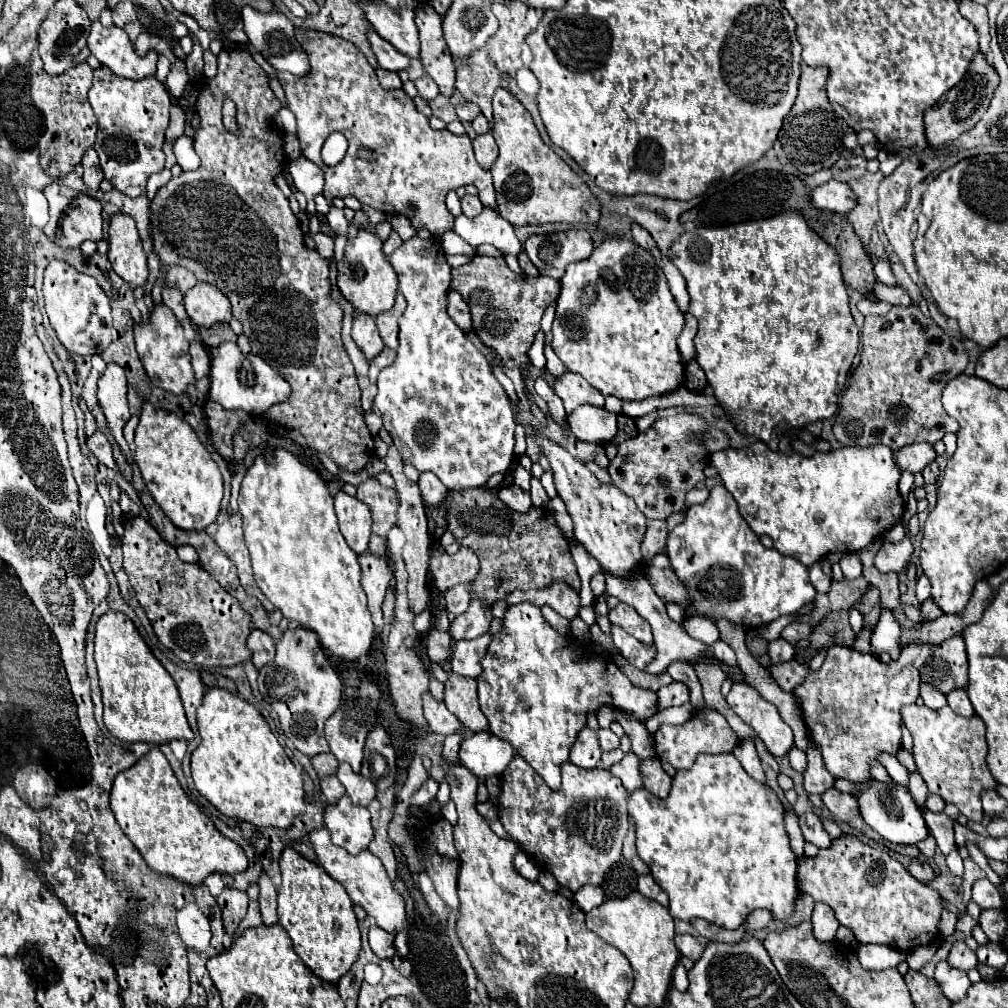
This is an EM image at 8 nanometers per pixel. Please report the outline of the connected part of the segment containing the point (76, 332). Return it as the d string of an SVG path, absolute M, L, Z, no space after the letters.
M50 261L44 271L44 307L50 319L50 325L56 331L60 343L76 355L94 355L102 353L112 339L112 313L110 299L90 275L84 275L70 267L66 261Z

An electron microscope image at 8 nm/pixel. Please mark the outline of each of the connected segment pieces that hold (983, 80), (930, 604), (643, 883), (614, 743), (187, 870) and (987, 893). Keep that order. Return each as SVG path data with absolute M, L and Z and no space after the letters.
M978 51L970 61L970 69L966 71L966 77L962 77L962 81L958 81L958 85L954 85L932 109L928 109L924 113L928 143L934 147L940 147L946 141L956 139L962 133L966 133L970 127L974 127L980 121L980 117L986 113L998 83L1000 83L1000 77L998 77L994 65L984 57L984 53Z
M930 599L920 605L920 613L922 613L924 621L932 621L932 619L938 619L942 615L942 611L938 609L938 605L934 601L930 601Z
M642 875L642 877L638 879L638 891L640 891L644 897L654 899L654 901L658 901L660 905L668 907L666 891L662 891L662 889L656 885L656 881L652 879L652 875Z
M600 729L598 739L600 739L602 751L612 751L612 749L618 749L618 745L620 745L620 739L610 729Z
M158 747L116 775L110 791L110 807L126 837L138 847L156 873L176 877L188 885L200 885L210 873L232 875L248 867L248 857L242 847L224 837L186 797L168 759Z
M980 879L980 881L974 883L974 887L972 887L972 899L982 909L998 909L998 907L1004 905L998 889L988 879Z

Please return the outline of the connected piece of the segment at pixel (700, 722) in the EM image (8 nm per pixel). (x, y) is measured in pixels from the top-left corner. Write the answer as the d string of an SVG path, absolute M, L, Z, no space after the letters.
M700 709L694 713L692 719L688 719L682 725L660 725L654 733L654 749L662 761L668 761L674 769L690 769L694 765L696 755L700 753L730 753L734 747L738 747L740 739L736 731L726 723L726 719L712 711L712 709Z

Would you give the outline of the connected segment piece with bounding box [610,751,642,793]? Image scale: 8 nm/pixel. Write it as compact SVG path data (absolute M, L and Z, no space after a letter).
M630 751L620 763L616 763L610 769L610 773L616 775L622 781L622 785L626 787L628 793L632 793L632 791L636 791L636 789L642 787L642 777L640 777L638 765L640 765L640 759Z

